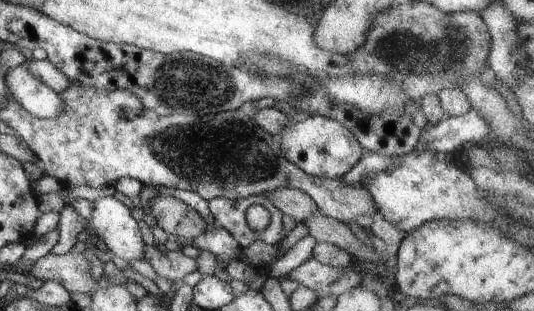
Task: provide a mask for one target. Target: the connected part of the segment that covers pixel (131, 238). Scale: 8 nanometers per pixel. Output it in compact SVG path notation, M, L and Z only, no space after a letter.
M113 196L99 198L93 202L94 209L91 218L88 220L89 230L93 230L105 242L108 252L111 255L116 254L128 262L145 259L146 244L141 237L137 220L131 215L131 209Z

